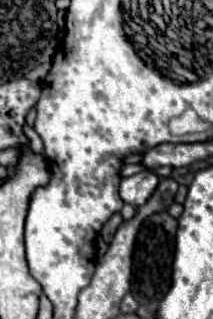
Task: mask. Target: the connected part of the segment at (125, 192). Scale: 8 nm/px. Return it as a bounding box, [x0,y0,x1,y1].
[119,170,159,206]

